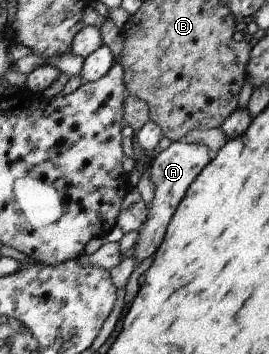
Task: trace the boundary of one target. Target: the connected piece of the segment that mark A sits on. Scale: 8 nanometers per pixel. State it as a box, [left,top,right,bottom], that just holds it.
[133,141,210,268]

